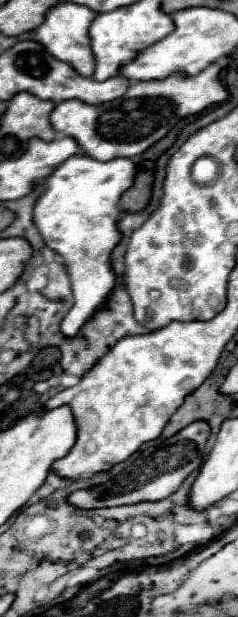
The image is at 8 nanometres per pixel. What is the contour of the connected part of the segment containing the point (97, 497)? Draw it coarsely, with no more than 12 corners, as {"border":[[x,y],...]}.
{"border":[[207,423],[147,447],[117,477],[75,491],[81,509],[159,501],[203,463]]}

